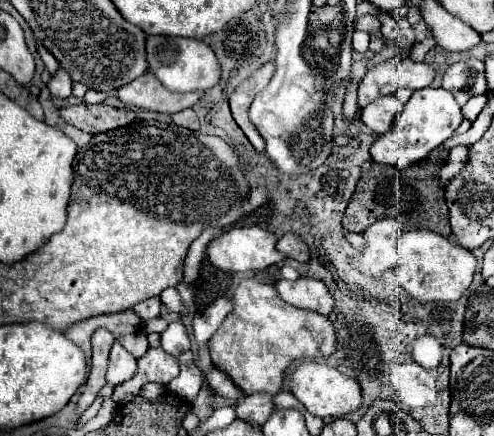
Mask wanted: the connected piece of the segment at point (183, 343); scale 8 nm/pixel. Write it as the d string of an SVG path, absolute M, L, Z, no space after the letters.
M171 321L169 327L161 333L161 347L173 357L177 357L183 351L189 351L191 339L189 339L187 327L181 321Z

